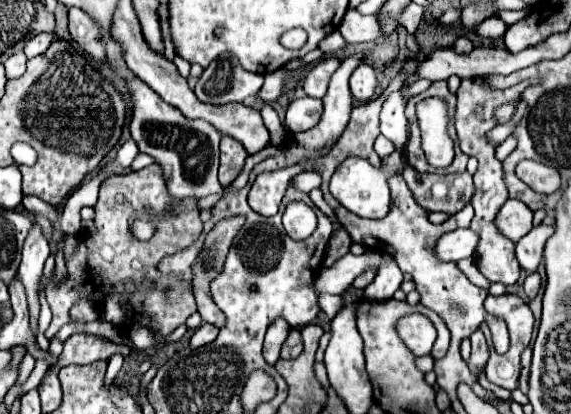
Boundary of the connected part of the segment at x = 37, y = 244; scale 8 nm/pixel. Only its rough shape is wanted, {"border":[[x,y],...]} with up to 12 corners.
{"border":[[38,223],[30,229],[18,275],[26,287],[30,317],[36,319],[38,279],[50,255]]}

